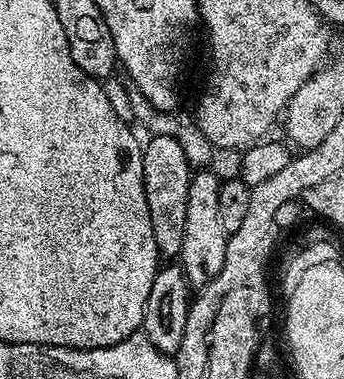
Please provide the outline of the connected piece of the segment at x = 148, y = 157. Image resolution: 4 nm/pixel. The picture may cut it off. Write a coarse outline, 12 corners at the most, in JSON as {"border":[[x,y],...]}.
{"border":[[172,135],[145,139],[152,236],[163,259],[182,253],[192,173]]}

